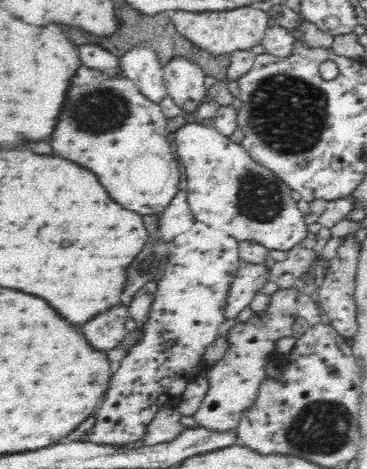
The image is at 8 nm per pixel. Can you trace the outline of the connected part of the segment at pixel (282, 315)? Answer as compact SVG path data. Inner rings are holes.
M298 287L278 290L272 295L272 308L268 318L259 319L254 315L247 323L237 323L232 328L227 335L231 347L228 353L216 365L208 367L210 389L193 416L199 427L213 434L228 434L228 431L233 431L237 426L242 413L257 396L260 380L266 374L265 355L274 352L276 339L292 335L292 325L299 317L298 299L302 295Z

